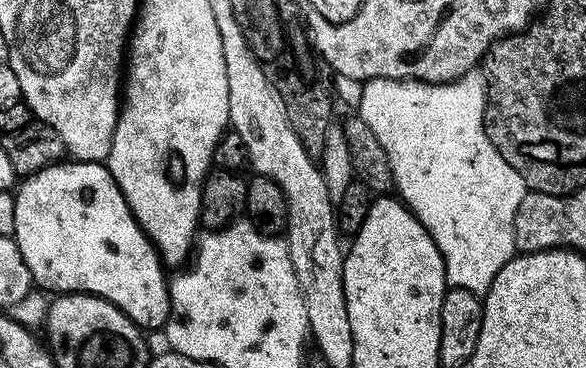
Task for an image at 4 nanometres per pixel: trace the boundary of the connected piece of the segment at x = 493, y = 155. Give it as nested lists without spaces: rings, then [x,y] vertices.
[[[480,70],[468,71],[466,75],[453,79],[450,83],[422,83],[419,79],[364,80],[361,88],[359,114],[363,121],[367,121],[371,133],[375,133],[379,145],[387,153],[396,194],[400,196],[405,206],[416,215],[417,220],[427,228],[431,238],[437,242],[437,248],[443,257],[443,265],[445,266],[446,284],[449,287],[467,289],[471,293],[483,297],[491,289],[491,281],[495,281],[499,269],[503,269],[503,265],[507,265],[507,261],[511,261],[514,255],[518,254],[515,245],[515,213],[519,209],[519,201],[523,201],[523,197],[527,193],[527,188],[523,177],[519,177],[519,173],[515,173],[515,169],[511,169],[511,165],[507,165],[507,161],[495,149],[495,145],[491,145],[485,132],[485,79],[481,76]]]

